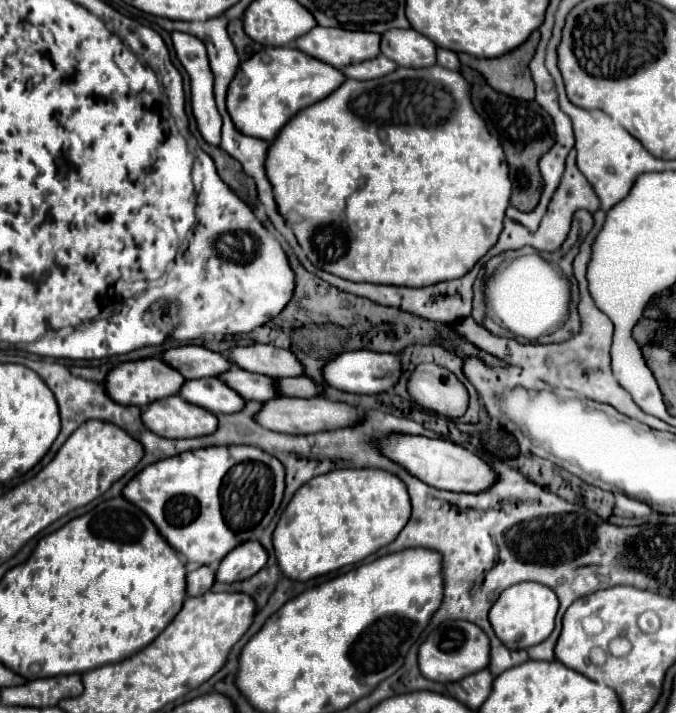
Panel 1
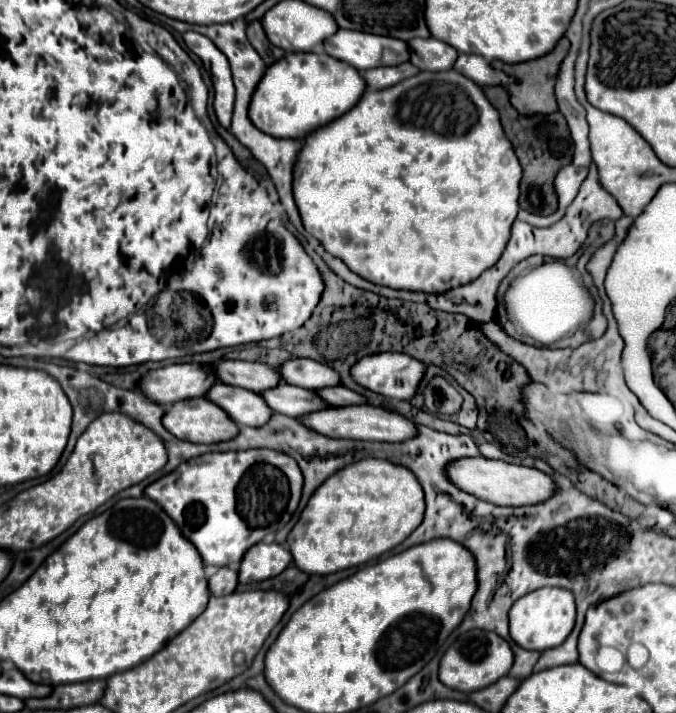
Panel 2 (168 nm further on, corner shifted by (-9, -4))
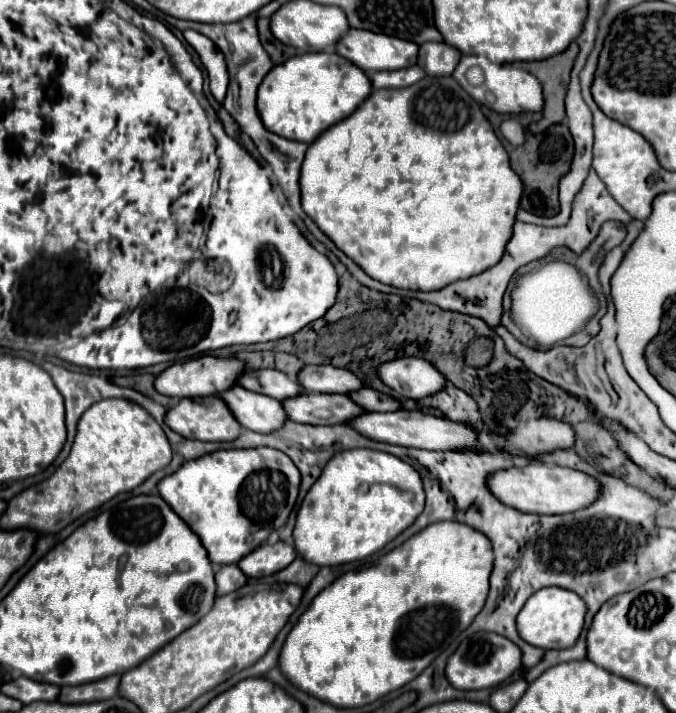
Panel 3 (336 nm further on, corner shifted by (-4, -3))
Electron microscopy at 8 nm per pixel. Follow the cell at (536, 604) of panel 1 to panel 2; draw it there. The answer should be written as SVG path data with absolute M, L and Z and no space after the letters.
M539 588L535 592L525 594L521 600L517 600L509 612L509 626L511 626L511 638L525 650L537 650L543 652L547 648L555 648L565 642L565 638L571 634L575 626L575 598L573 592L565 588Z

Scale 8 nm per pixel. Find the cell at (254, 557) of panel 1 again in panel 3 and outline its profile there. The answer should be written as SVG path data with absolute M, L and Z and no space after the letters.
M278 541L274 545L264 543L256 547L256 551L248 553L238 567L244 571L248 577L266 577L272 573L278 573L280 569L288 567L296 559L296 551L292 545Z

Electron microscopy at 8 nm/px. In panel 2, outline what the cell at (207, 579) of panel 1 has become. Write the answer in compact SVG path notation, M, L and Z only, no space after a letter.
M223 566L219 568L217 574L209 578L209 590L213 596L227 596L233 594L239 584L239 572L233 566Z

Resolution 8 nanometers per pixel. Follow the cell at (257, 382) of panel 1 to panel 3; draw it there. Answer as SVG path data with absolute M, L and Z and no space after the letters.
M306 391L296 397L282 399L282 407L290 421L310 425L344 423L364 411L348 395L312 395Z

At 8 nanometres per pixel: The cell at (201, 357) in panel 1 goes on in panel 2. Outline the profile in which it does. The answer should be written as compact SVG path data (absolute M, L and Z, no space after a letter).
M223 360L219 366L215 366L215 374L223 384L239 386L257 394L263 394L281 382L281 374L261 362Z

